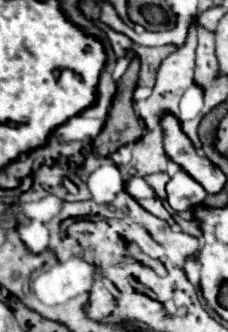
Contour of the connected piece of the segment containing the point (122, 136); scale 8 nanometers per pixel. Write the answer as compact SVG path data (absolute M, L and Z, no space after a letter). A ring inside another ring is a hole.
M134 57L116 85L116 99L112 99L112 111L108 111L108 123L104 131L94 139L94 149L98 155L108 157L110 153L118 151L122 145L134 143L142 137L144 127L140 125L140 117L132 109L132 93L138 81L140 61Z

